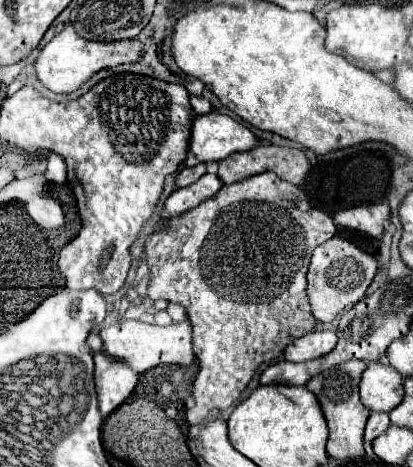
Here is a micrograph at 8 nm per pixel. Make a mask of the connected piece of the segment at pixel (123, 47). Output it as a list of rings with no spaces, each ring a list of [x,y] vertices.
[[[71,24],[63,28],[39,54],[35,62],[37,78],[53,92],[73,92],[77,90],[85,80],[91,78],[101,68],[107,66],[117,66],[125,62],[135,62],[139,58],[141,44],[135,40],[123,40],[123,42],[87,42],[85,38],[77,36]]]

